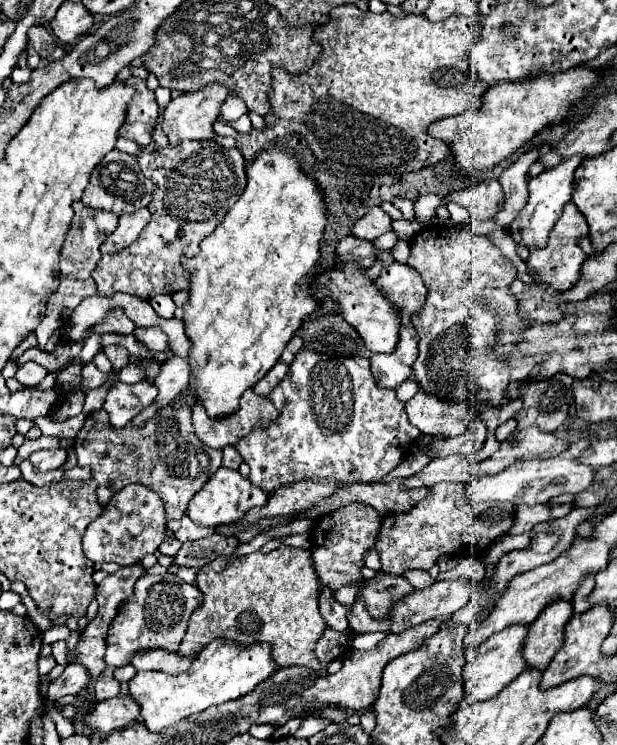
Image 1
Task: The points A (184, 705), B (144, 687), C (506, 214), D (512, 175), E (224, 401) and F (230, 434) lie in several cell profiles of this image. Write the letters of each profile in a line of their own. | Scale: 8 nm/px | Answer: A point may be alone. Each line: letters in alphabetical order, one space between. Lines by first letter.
A B
C D
E
F

